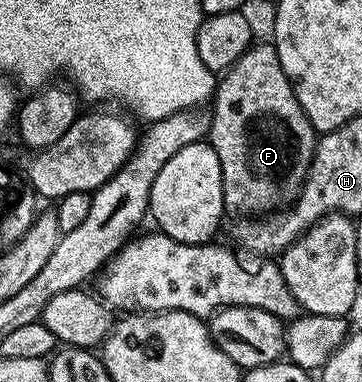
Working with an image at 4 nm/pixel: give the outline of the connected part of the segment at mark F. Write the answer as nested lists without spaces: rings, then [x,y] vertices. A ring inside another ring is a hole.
[[[269,41],[251,45],[236,60],[236,64],[230,67],[221,75],[217,83],[212,99],[212,113],[210,114],[210,132],[208,141],[213,146],[216,156],[220,156],[220,172],[222,173],[222,187],[224,188],[224,204],[229,213],[238,214],[237,216],[266,216],[271,212],[281,211],[289,207],[294,199],[298,197],[298,192],[302,188],[303,182],[306,181],[306,173],[310,170],[310,164],[314,159],[314,147],[316,145],[316,131],[314,125],[304,116],[304,108],[300,108],[300,100],[296,100],[296,92],[280,64],[280,56],[276,48]]]

